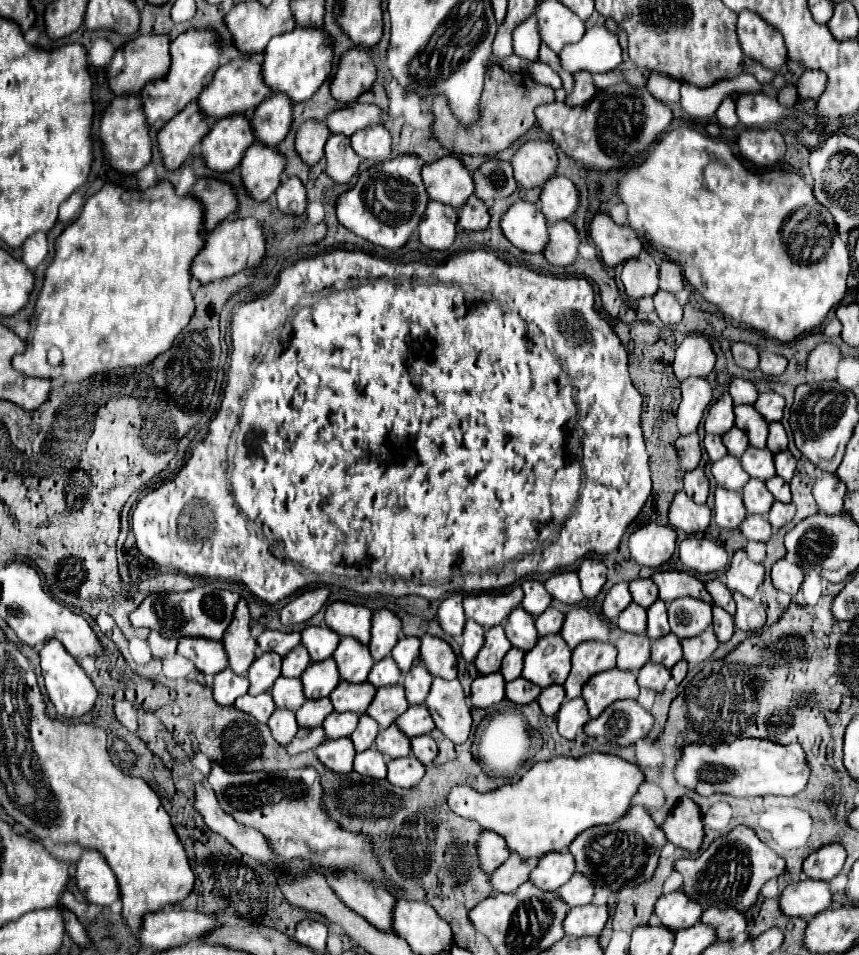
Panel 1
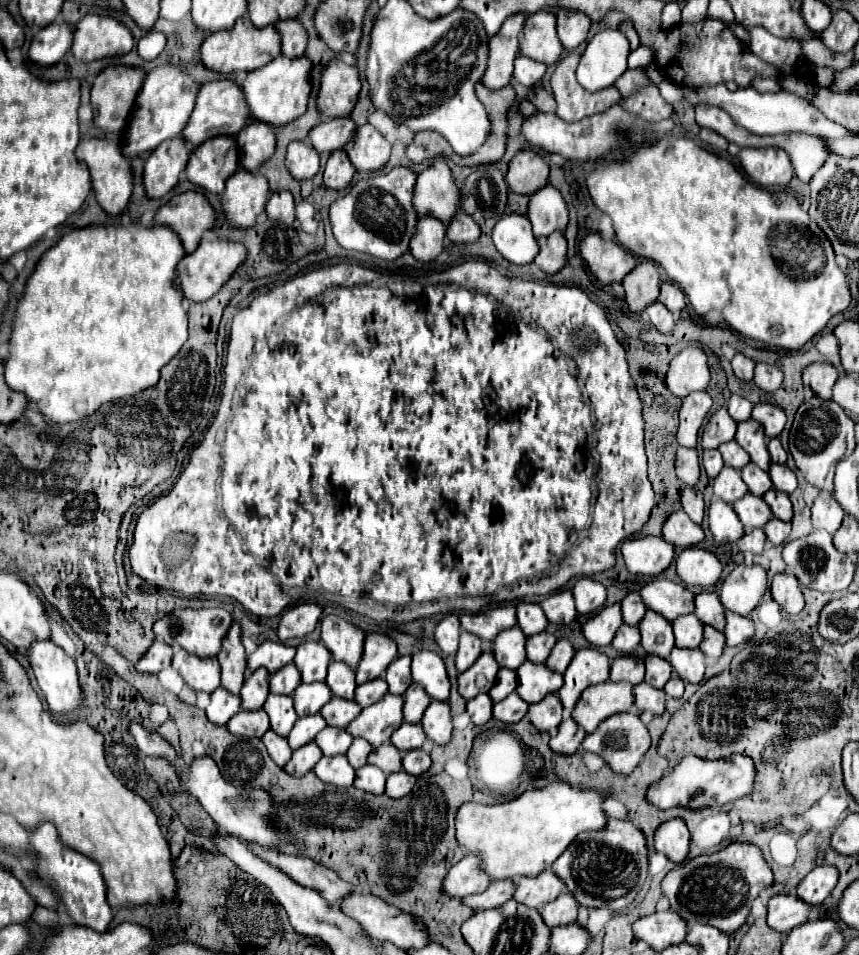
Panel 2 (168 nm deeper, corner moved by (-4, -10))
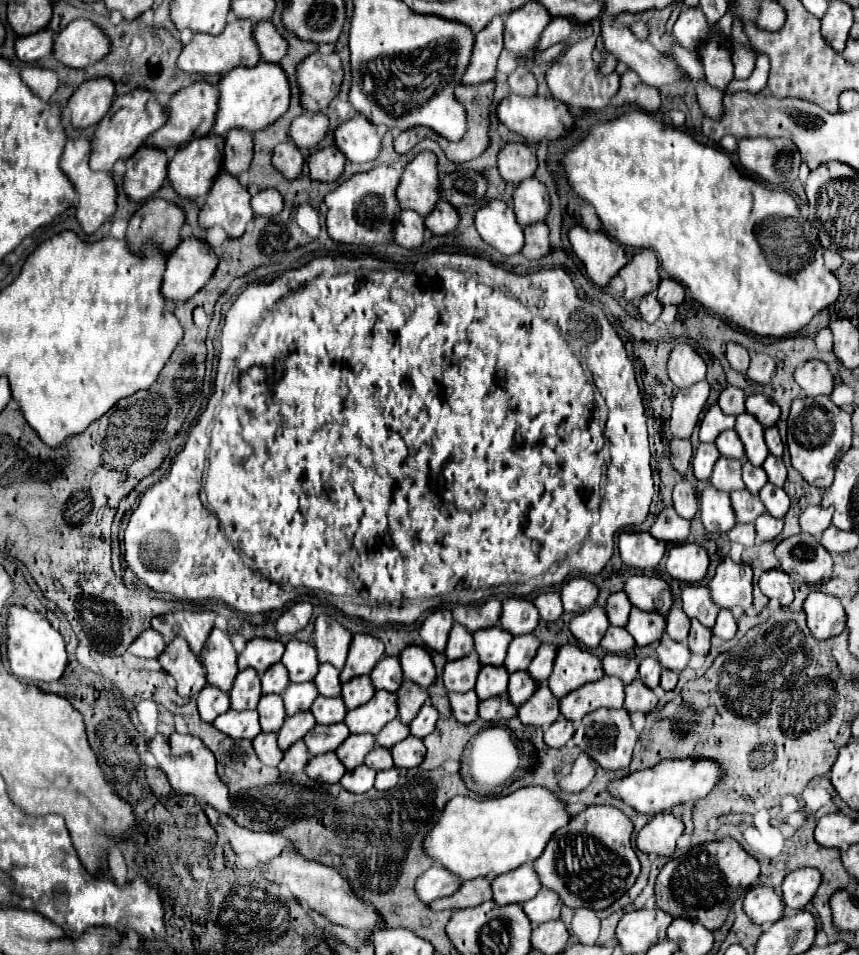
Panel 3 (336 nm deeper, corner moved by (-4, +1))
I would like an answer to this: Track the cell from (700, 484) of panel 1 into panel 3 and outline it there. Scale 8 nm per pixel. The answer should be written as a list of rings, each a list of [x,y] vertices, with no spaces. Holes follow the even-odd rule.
[[[683,479],[675,485],[675,489],[673,489],[673,507],[685,519],[693,519],[695,513],[699,511],[699,499],[695,495],[693,485],[687,479]]]

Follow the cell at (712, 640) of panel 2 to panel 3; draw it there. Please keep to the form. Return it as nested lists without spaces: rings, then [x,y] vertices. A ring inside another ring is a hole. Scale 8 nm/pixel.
[[[691,621],[691,633],[689,633],[689,649],[695,655],[707,655],[711,647],[711,629],[701,625],[699,621]]]

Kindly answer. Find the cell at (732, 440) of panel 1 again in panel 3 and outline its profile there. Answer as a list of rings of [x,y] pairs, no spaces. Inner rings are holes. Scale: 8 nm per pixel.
[[[735,429],[723,431],[723,433],[717,437],[715,445],[717,445],[719,453],[725,455],[725,457],[735,457],[735,459],[741,459],[741,461],[745,459],[745,449],[743,449],[743,443],[741,443],[741,439],[737,437],[737,431],[735,431]]]

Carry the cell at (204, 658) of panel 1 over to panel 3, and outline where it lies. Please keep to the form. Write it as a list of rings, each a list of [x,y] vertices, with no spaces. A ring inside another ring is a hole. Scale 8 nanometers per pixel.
[[[181,637],[173,639],[165,647],[159,657],[159,663],[177,681],[177,693],[181,697],[193,697],[207,685],[201,659],[189,649],[189,643]]]

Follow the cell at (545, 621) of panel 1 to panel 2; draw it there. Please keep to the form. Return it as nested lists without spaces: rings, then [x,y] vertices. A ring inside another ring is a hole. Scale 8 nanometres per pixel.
[[[539,632],[535,636],[529,636],[525,642],[527,660],[533,664],[543,664],[547,660],[547,656],[551,654],[551,648],[555,642],[557,642],[555,636],[549,632]]]

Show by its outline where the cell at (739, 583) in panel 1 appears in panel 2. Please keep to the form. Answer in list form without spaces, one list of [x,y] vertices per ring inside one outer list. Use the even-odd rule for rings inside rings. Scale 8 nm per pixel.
[[[739,564],[723,580],[719,590],[719,600],[727,610],[747,617],[757,608],[765,590],[767,590],[765,570],[761,566],[749,568],[745,564]]]

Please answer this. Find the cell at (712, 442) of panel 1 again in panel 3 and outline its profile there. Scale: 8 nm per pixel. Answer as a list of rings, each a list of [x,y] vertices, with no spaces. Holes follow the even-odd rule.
[[[701,443],[693,457],[693,473],[697,479],[709,479],[715,461],[719,459],[719,449],[715,443]]]

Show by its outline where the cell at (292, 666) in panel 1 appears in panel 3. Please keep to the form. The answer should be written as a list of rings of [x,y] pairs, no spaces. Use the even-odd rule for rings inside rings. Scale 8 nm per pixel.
[[[275,663],[273,667],[269,667],[261,675],[261,685],[263,685],[263,693],[283,693],[289,685],[289,673],[285,665]]]

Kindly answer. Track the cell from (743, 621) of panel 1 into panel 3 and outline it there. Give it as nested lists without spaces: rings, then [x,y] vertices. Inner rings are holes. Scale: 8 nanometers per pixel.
[[[721,609],[717,623],[713,627],[713,635],[721,639],[733,639],[737,633],[737,617],[729,609]]]

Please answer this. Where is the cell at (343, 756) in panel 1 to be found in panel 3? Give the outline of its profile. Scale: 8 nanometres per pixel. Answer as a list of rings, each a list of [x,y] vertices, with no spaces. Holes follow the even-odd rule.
[[[321,753],[309,759],[305,773],[311,779],[321,779],[325,783],[337,783],[345,775],[345,765],[337,759],[337,753]]]

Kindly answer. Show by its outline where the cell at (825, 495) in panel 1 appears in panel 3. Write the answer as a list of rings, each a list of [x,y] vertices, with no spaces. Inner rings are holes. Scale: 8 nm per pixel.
[[[809,505],[803,513],[801,513],[801,531],[803,533],[811,533],[815,537],[819,537],[829,525],[831,525],[831,517],[833,517],[833,509],[825,509],[821,505]]]

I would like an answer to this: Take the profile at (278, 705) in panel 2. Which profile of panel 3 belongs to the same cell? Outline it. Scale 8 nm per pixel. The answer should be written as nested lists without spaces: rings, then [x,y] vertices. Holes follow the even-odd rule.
[[[263,695],[259,701],[259,719],[263,731],[279,731],[285,721],[285,707],[281,695]]]

